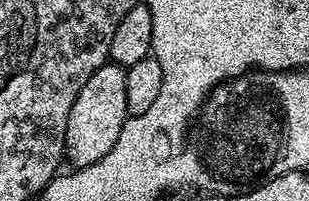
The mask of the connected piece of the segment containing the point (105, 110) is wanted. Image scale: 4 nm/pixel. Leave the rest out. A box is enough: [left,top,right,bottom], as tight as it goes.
[65,64,128,168]

